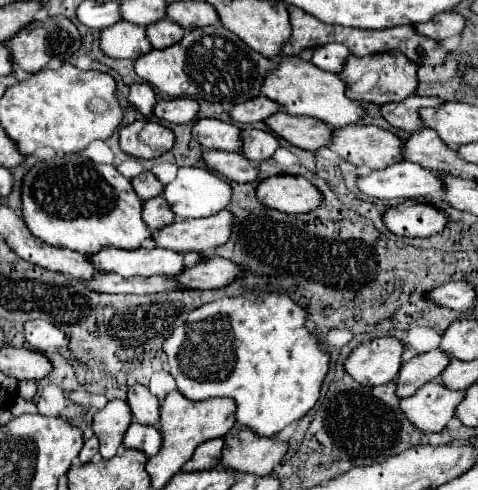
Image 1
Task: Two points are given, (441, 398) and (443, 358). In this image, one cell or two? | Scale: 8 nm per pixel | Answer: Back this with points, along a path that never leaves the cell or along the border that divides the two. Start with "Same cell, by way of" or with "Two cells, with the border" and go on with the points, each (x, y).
Two cells, with the border (400, 399), (411, 397), (411, 395), (414, 395), (421, 387), (423, 387), (423, 385), (426, 385), (427, 383), (430, 383), (434, 380), (439, 380)

